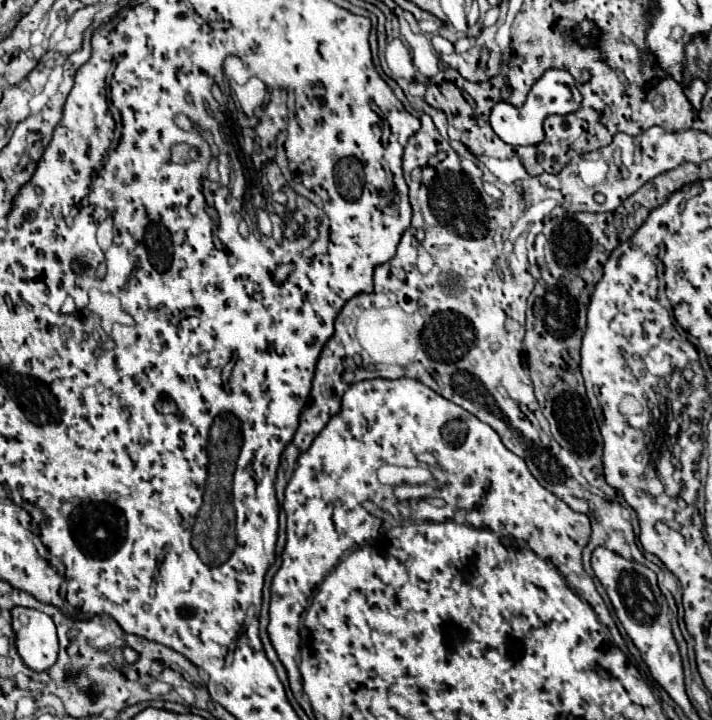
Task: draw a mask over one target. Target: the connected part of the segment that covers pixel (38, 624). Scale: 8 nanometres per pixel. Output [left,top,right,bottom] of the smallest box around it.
[11,608,59,672]

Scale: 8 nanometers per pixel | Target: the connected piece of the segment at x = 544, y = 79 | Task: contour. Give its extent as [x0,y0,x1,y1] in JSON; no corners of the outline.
[491,70,581,146]

